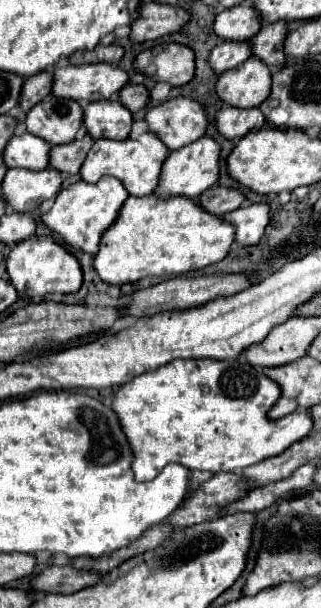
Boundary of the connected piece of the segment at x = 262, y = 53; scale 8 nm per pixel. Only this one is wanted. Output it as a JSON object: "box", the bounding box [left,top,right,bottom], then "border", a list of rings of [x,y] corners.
{"box":[249,23,287,65],"border":[[[271,23],[269,27],[261,27],[261,31],[253,39],[249,39],[253,57],[257,57],[265,65],[283,65],[285,35],[287,35],[287,23]]]}

